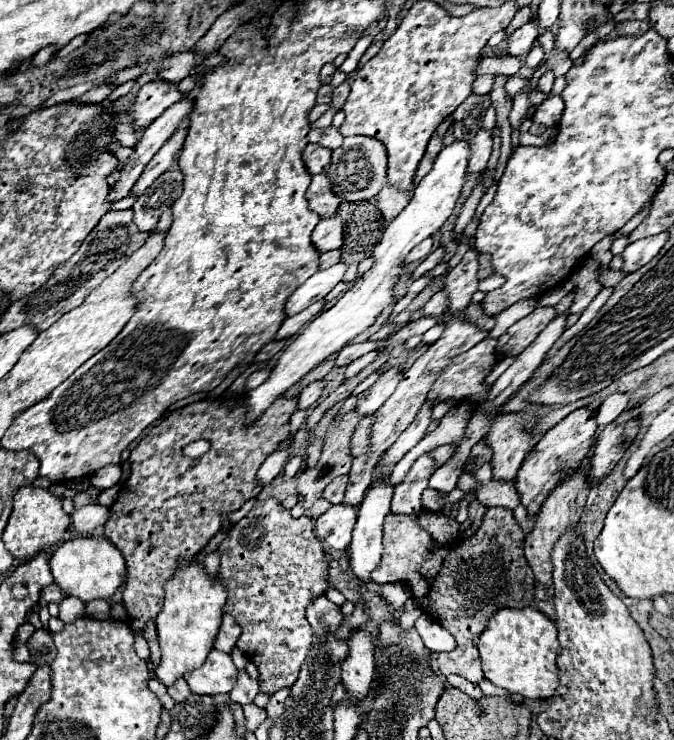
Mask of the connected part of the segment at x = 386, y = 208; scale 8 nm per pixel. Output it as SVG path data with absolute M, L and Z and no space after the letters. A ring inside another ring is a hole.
M384 186L384 190L376 196L376 200L378 200L378 208L386 222L394 220L394 216L410 202L410 194L412 192L400 192L396 188Z

